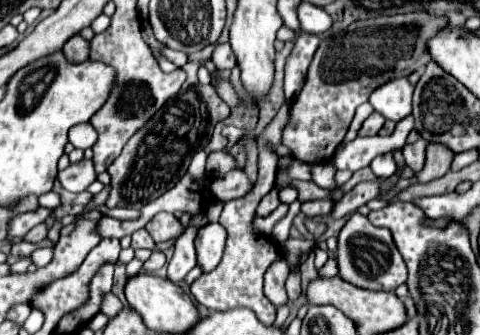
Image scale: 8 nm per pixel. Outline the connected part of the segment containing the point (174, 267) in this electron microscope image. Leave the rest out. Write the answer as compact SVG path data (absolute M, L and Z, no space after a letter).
M188 227L184 235L176 239L174 257L168 263L168 279L174 283L182 283L188 271L196 265L196 251L194 251L196 231L198 231L196 227Z

